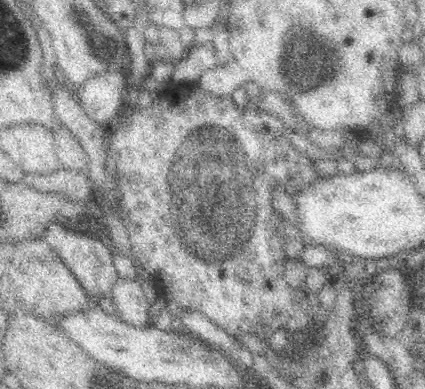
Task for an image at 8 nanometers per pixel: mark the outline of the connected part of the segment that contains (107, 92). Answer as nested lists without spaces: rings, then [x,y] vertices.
[[[112,69],[92,74],[90,78],[86,78],[86,80],[82,82],[77,93],[79,95],[79,101],[81,102],[82,108],[90,120],[103,126],[118,117],[120,111],[127,104],[127,95],[124,91],[124,75],[124,70],[117,72],[116,69]]]

